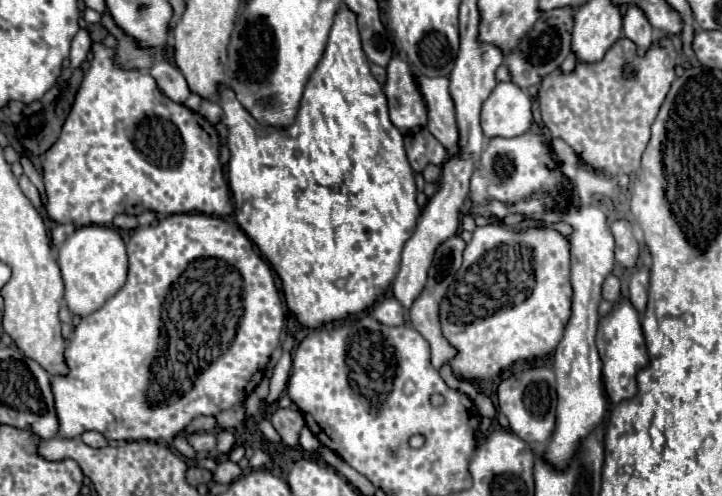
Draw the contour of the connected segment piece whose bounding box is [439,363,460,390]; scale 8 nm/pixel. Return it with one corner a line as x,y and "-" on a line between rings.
447,363
441,367
439,373
450,388
455,390
459,389
460,380
458,376
453,373
451,367

